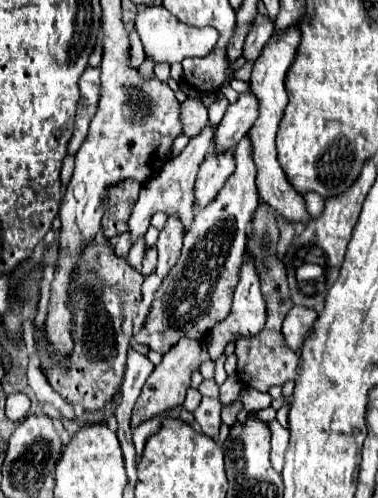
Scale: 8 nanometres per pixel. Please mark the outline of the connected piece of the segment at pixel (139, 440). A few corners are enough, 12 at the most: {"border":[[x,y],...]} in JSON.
{"border":[[169,412],[143,422],[133,430],[133,444],[141,456],[147,436],[161,426]]}

